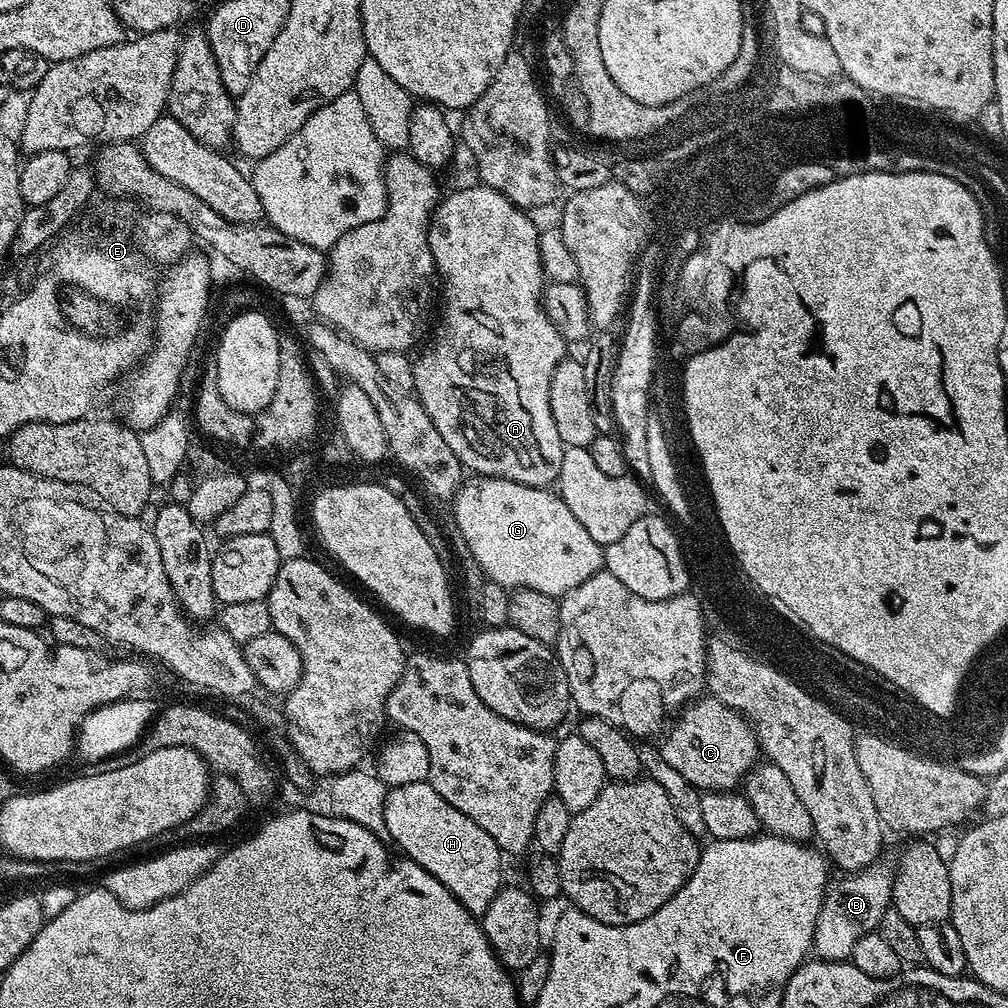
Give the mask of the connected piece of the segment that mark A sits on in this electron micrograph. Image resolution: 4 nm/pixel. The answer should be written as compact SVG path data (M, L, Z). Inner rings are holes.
M479 182L473 184L473 188L460 188L457 192L450 193L449 196L447 193L437 203L436 210L428 221L430 254L436 263L439 279L440 276L444 279L444 321L437 326L436 337L433 338L432 345L420 357L415 357L412 365L414 396L420 401L426 414L430 414L430 422L434 422L434 426L438 426L438 434L442 434L446 446L450 446L450 450L454 450L461 465L467 471L469 468L469 473L477 476L506 478L510 482L520 482L522 486L548 488L555 485L560 479L562 454L565 449L562 438L558 438L558 430L554 427L554 417L550 415L550 377L554 375L558 362L566 359L566 352L564 352L566 341L564 333L556 329L554 322L550 322L542 303L546 277L538 258L540 228L528 217L531 215L525 209L510 202L502 194L498 194L498 190L487 188L485 184Z

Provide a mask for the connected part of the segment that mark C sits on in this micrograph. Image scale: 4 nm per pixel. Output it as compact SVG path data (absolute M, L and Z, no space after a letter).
M709 694L693 700L679 713L679 716L680 721L672 729L669 727L663 733L665 736L664 741L660 744L660 756L664 759L665 766L673 768L686 783L700 788L701 793L731 792L739 789L748 773L758 764L758 758L756 758L758 745L752 725L739 712L735 712L733 708L726 706L715 696Z

